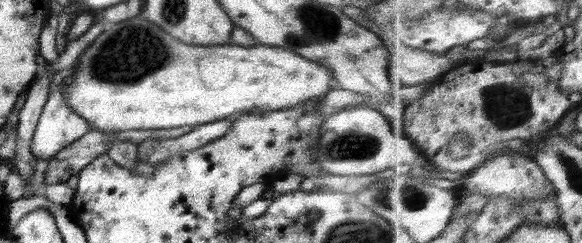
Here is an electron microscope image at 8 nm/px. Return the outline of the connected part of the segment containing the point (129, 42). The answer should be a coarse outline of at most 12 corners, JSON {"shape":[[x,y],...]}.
{"shape":[[114,23],[64,86],[91,130],[318,100],[328,67],[258,42]]}

